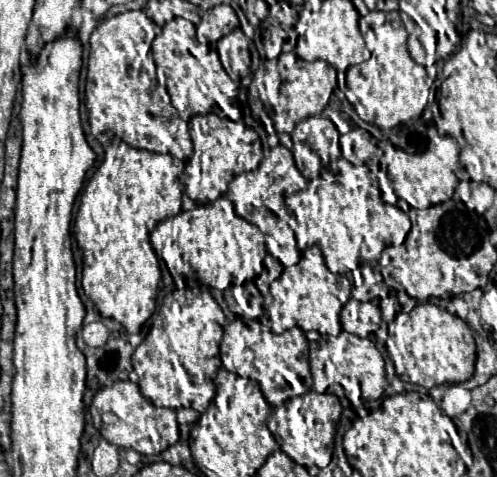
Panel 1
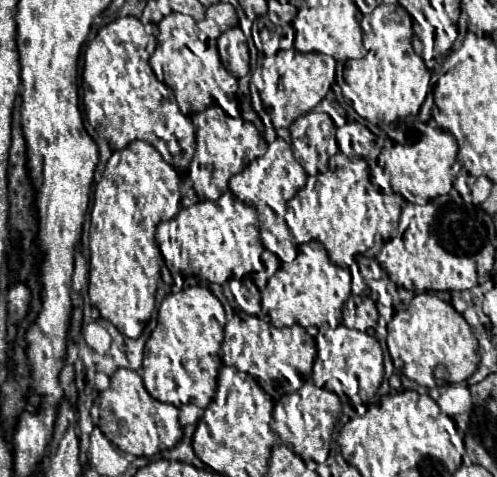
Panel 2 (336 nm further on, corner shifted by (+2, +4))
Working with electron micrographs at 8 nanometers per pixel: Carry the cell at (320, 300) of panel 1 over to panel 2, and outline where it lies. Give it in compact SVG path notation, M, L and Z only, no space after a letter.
M306 242L298 246L298 256L289 266L278 269L278 271L269 279L267 285L261 290L262 312L269 315L272 325L277 328L290 327L299 324L308 328L308 326L322 326L330 324L330 328L338 326L342 322L342 306L346 304L348 296L351 294L351 274L349 269L334 266L320 242Z

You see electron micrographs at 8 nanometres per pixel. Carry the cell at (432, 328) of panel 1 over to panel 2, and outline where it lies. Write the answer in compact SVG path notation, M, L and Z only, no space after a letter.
M416 294L404 310L394 313L387 330L386 342L394 366L404 376L426 388L464 382L474 374L480 362L478 340L474 338L468 322L452 304L434 294Z

